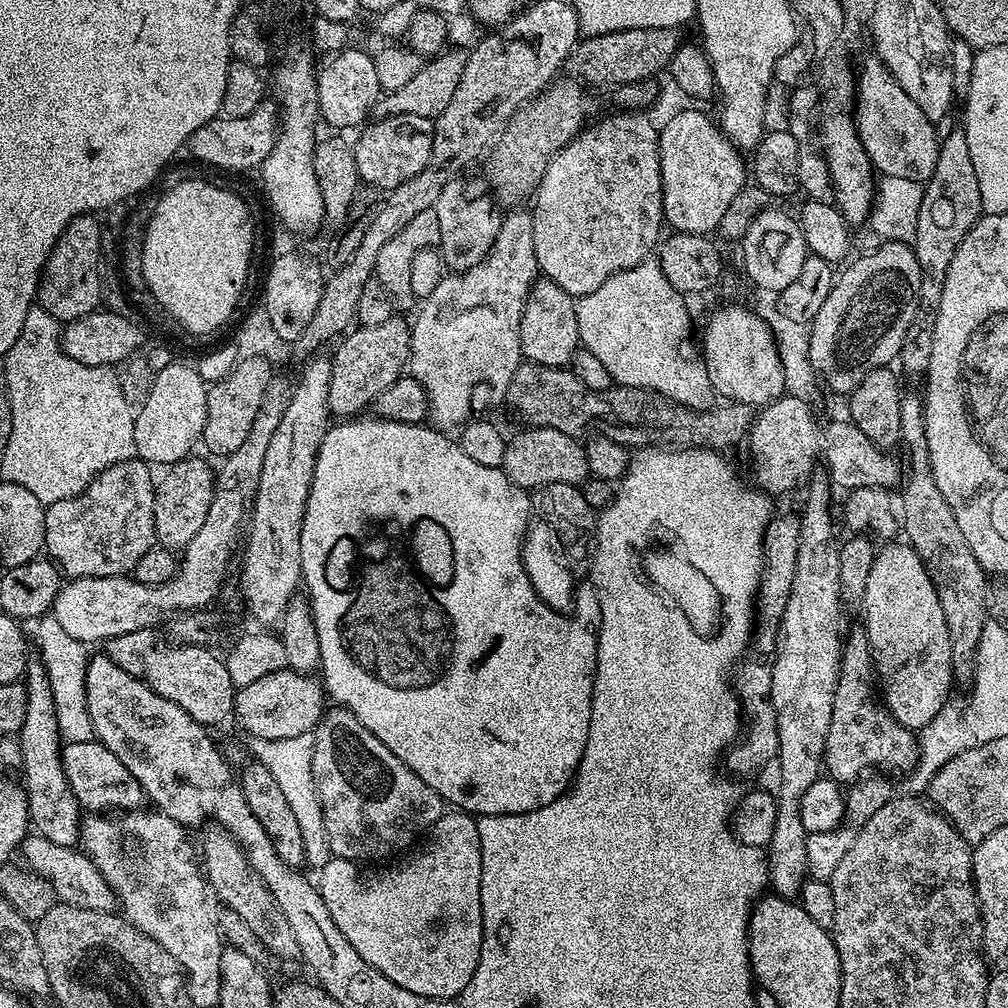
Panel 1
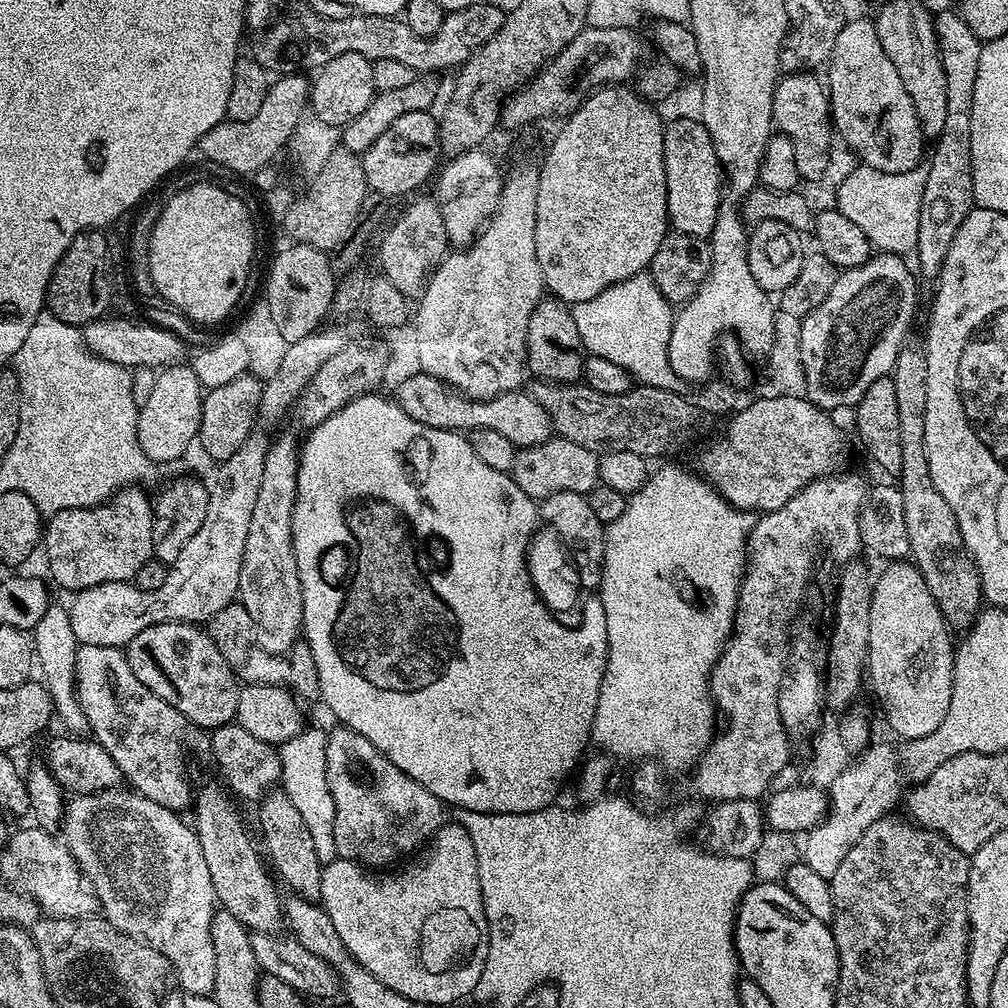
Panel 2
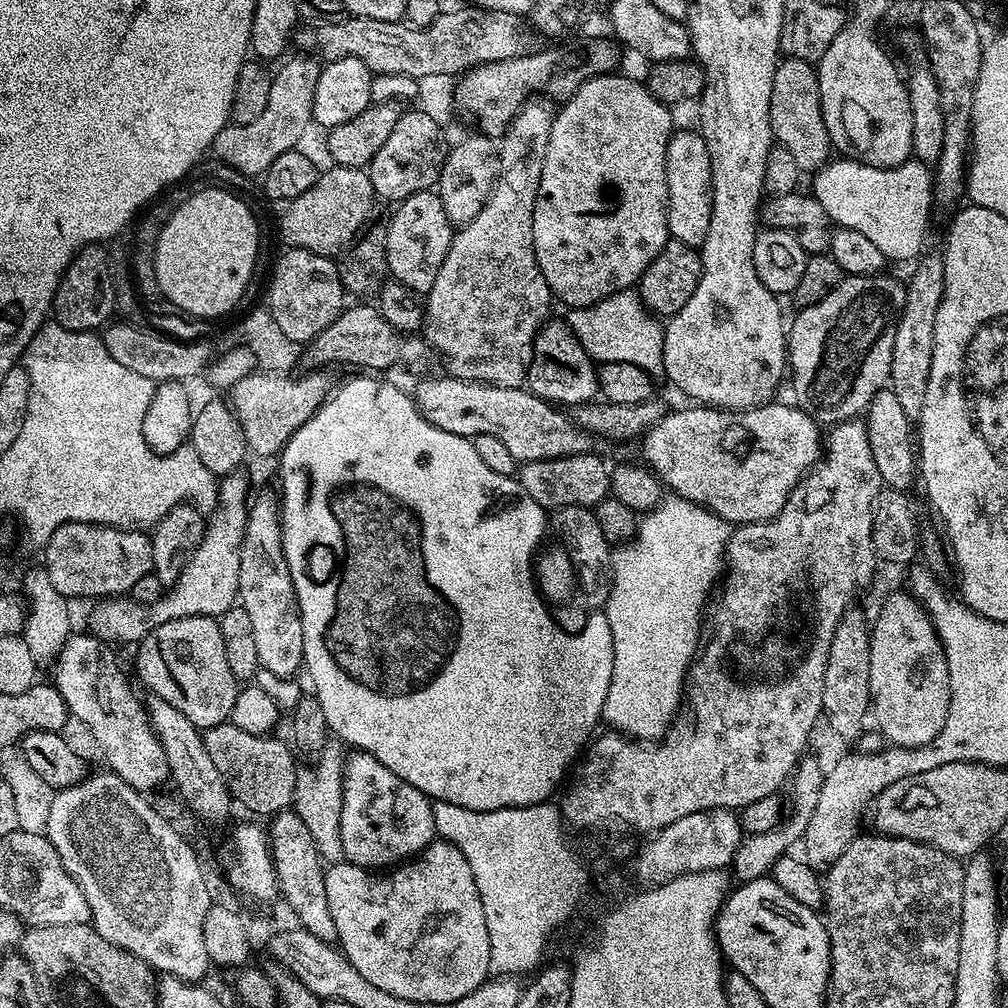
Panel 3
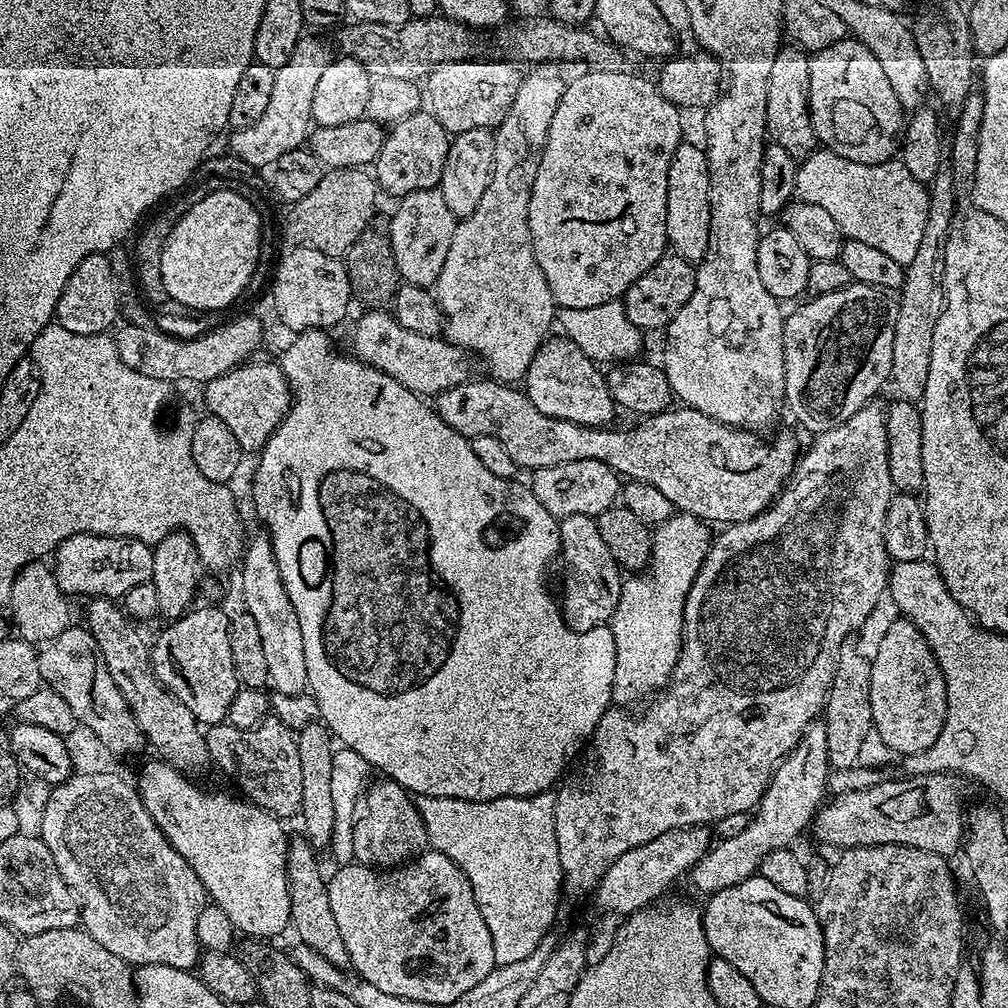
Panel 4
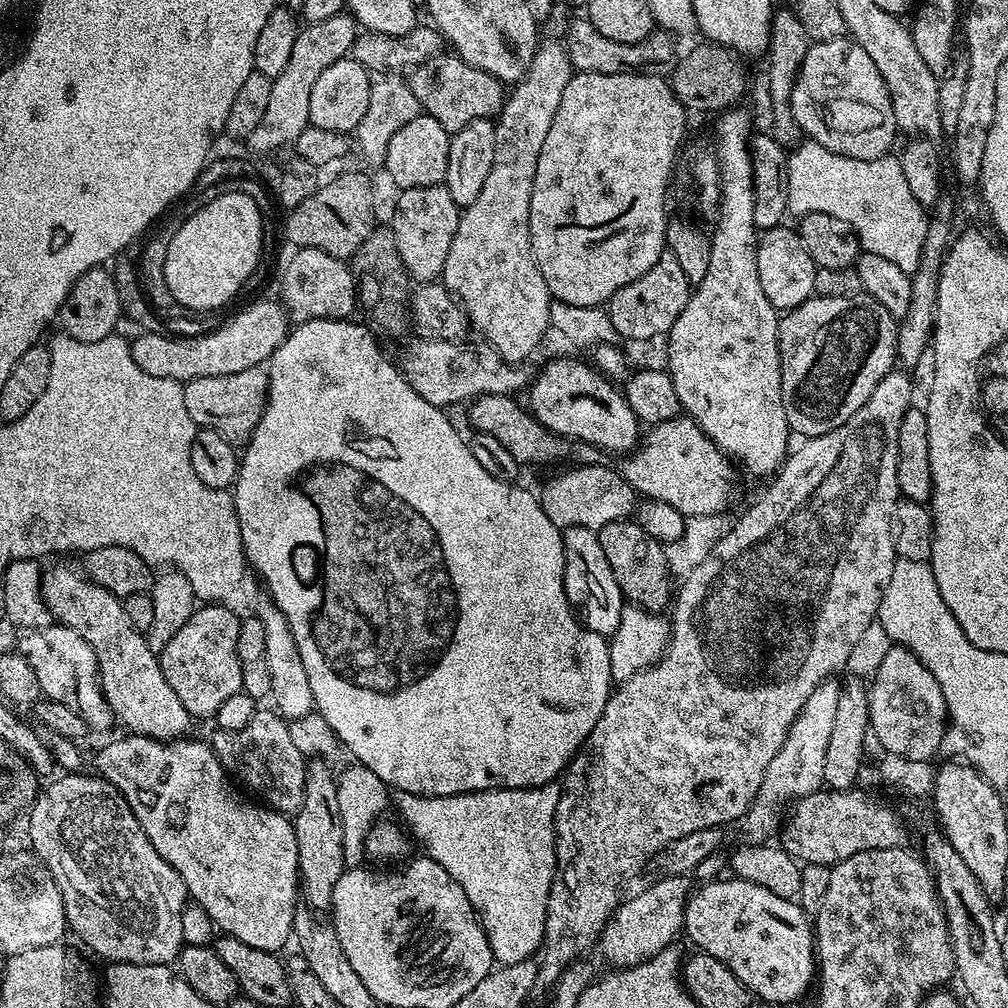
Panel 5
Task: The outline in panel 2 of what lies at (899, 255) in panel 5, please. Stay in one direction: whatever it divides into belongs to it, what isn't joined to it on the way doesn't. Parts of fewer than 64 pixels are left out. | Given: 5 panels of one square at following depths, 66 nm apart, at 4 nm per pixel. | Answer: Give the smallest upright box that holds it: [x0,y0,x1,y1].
[835,166,926,254]

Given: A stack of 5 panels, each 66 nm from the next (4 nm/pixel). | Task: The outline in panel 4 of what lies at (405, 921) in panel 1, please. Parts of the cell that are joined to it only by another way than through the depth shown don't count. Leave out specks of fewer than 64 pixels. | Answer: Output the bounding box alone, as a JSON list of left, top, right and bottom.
[327,850,497,1006]

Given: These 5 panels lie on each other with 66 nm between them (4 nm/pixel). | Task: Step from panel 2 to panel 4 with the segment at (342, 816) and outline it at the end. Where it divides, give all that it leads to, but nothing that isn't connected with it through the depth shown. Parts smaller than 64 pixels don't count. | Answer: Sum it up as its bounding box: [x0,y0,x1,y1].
[353,778,429,870]

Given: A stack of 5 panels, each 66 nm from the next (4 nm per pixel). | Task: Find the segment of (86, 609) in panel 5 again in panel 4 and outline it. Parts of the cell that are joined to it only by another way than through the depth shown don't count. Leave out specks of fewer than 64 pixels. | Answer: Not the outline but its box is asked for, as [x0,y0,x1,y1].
[86,598,212,778]

